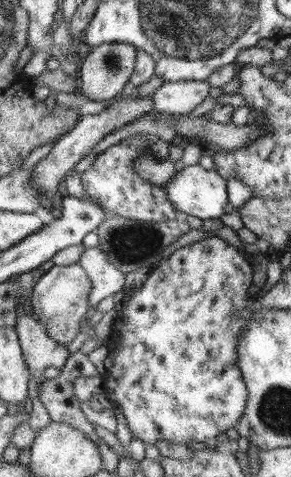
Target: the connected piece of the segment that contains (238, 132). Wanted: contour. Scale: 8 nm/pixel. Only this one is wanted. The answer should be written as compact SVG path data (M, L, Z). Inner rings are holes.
M190 113L176 119L176 135L188 138L196 136L219 146L222 150L237 150L254 141L256 135L266 135L266 128L258 128L253 123L236 126L234 123L214 121L210 116Z

